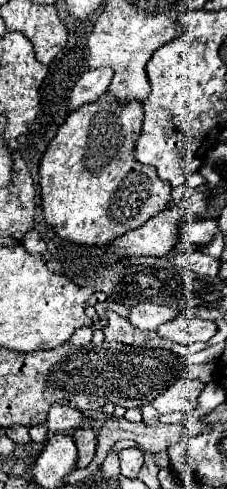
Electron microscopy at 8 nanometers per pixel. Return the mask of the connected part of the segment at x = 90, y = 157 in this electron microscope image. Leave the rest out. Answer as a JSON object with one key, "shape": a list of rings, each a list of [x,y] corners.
{"shape":[[[104,93],[102,97],[98,97],[98,101],[86,103],[78,111],[72,111],[64,125],[58,129],[56,137],[50,141],[40,161],[40,187],[44,219],[62,239],[80,245],[104,245],[144,225],[150,217],[158,215],[162,209],[168,207],[170,185],[158,179],[154,167],[142,165],[134,157],[134,147],[136,139],[140,137],[142,121],[144,111],[140,101],[130,101],[130,105],[118,105],[118,101],[110,101],[110,97],[106,97]]]}

